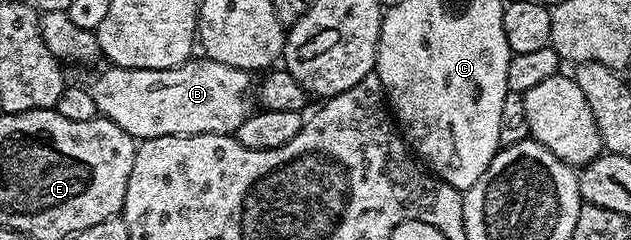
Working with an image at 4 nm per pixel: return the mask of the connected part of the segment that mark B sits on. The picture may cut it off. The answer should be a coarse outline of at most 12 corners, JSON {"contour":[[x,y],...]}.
{"contour":[[207,58],[108,66],[96,111],[137,142],[227,136],[253,73]]}

